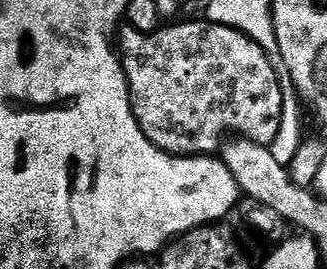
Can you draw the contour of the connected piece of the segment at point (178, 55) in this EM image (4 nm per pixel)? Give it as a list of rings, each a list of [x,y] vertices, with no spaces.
[[[200,20],[200,22],[179,22],[164,25],[162,28],[154,30],[151,34],[137,32],[137,28],[124,25],[117,34],[117,46],[121,51],[121,61],[123,71],[127,77],[127,90],[131,93],[131,107],[133,116],[145,132],[147,139],[159,150],[164,150],[166,154],[172,156],[211,156],[222,147],[228,136],[238,136],[248,138],[262,146],[270,146],[273,140],[277,140],[277,128],[281,128],[281,114],[283,112],[283,87],[284,83],[279,82],[280,71],[276,63],[269,60],[269,56],[260,48],[249,36],[245,36],[239,30],[234,30],[228,26],[222,26],[216,22]]]

